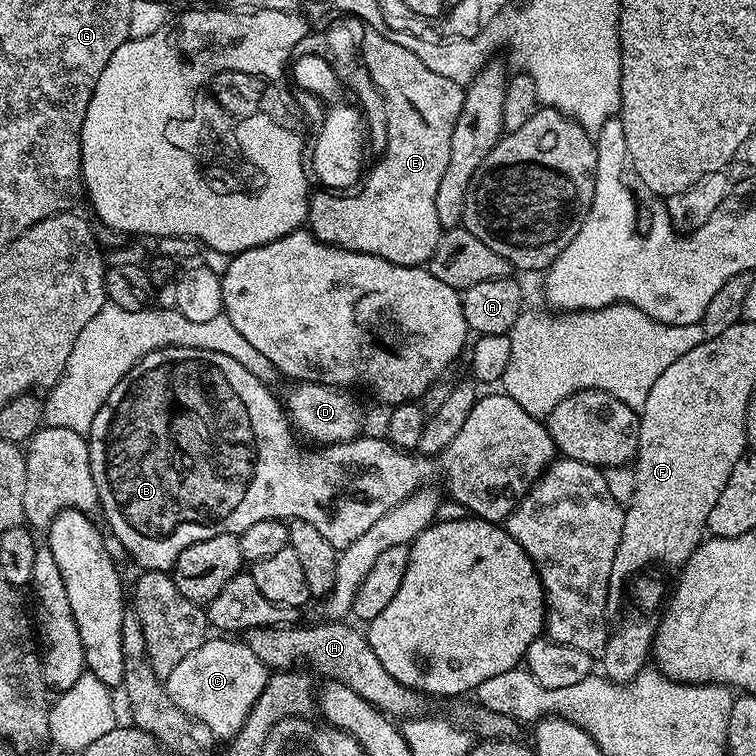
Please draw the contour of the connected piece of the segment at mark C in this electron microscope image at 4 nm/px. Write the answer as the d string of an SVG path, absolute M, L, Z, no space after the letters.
M209 638L198 650L186 654L166 677L174 706L198 722L206 722L221 741L231 741L242 730L252 707L264 692L270 670L240 638Z

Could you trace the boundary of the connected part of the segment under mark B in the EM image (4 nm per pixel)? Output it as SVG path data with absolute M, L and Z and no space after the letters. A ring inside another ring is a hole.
M174 346L173 348L159 348L143 358L133 366L110 390L110 398L94 414L94 422L86 433L88 453L92 463L94 482L98 486L98 498L102 512L108 515L108 524L116 535L116 540L137 560L144 570L168 570L172 563L186 550L186 546L194 546L194 542L202 542L206 538L214 538L218 534L239 534L246 530L246 526L254 526L254 522L263 520L284 520L295 518L310 522L310 526L318 526L318 530L337 550L343 550L350 546L354 537L362 535L365 530L382 514L386 514L394 506L416 493L417 488L425 483L424 475L428 468L423 459L407 452L401 452L399 448L388 443L387 439L375 440L373 436L361 435L354 440L344 440L340 444L329 444L317 447L317 452L303 452L296 445L294 429L290 423L290 417L285 405L276 401L274 393L268 389L269 385L259 380L242 362L234 362L234 358L226 358L226 354L214 354L214 350L198 350L186 346Z

